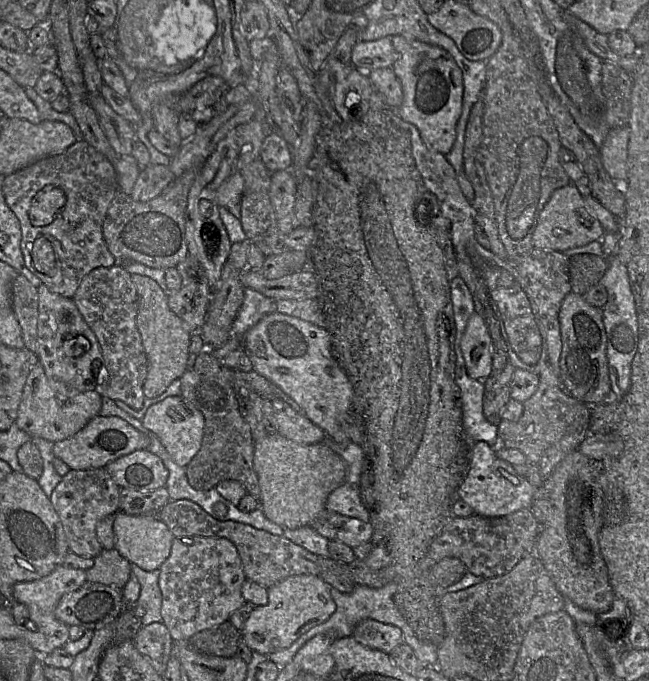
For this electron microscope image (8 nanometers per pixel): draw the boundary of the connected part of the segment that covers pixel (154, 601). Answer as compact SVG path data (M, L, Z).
M131 564L131 573L140 585L140 595L130 609L141 618L143 627L152 623L162 623L162 595L158 584L159 570L146 572Z

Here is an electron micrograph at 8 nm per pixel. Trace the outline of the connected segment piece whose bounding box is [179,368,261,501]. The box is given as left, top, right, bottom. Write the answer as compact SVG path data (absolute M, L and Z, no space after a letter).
M188 369L179 379L180 396L196 408L204 417L201 447L185 467L189 485L198 491L208 491L222 481L241 483L247 494L259 501L260 486L253 467L254 440L250 427L242 418L231 383L212 380Z

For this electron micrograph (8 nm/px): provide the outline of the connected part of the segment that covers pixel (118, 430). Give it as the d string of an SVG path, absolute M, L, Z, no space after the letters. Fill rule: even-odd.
M97 416L74 436L53 443L55 458L63 461L70 470L104 468L112 461L137 450L146 450L152 434L145 434L126 421L109 416Z

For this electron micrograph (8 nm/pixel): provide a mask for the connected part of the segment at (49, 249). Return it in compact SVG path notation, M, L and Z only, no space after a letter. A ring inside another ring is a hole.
M85 140L76 141L64 153L60 155L55 155L55 156L41 159L25 168L22 168L6 176L4 179L2 190L3 190L3 195L7 205L9 206L11 211L15 214L15 216L18 218L20 223L21 233L22 233L20 247L23 254L25 265L29 269L26 262L25 251L27 251L27 247L31 247L31 256L32 256L33 265L35 269L40 273L40 275L36 274L36 276L41 280L42 284L45 285L51 292L58 294L62 297L65 297L67 299L72 299L83 278L87 274L89 274L92 270L100 267L112 267L116 265L116 259L113 257L113 255L109 251L107 244L104 240L103 233L102 233L102 225L103 225L103 221L105 219L107 210L118 190L117 175L115 172L114 165L103 154L99 153L93 146L88 144ZM47 185L54 185L61 188L66 195L66 204L61 214L59 214L51 224L44 227L34 227L29 220L29 208L31 205L31 201L33 197L42 188L44 188Z

